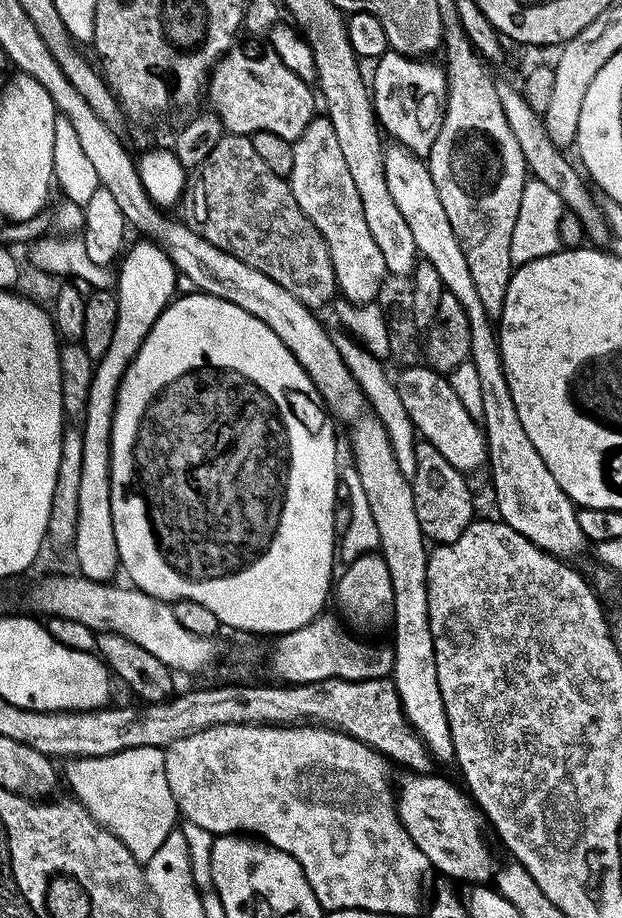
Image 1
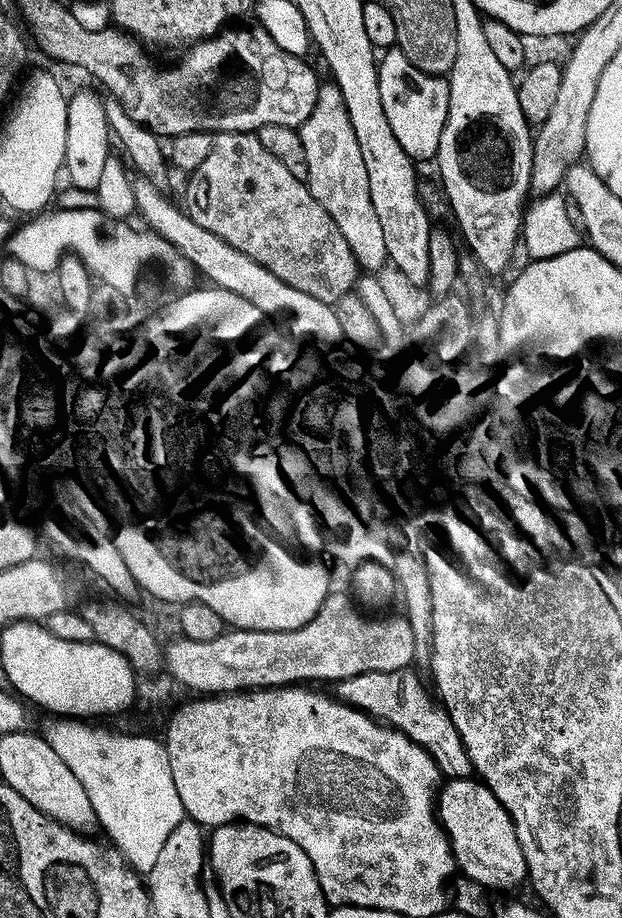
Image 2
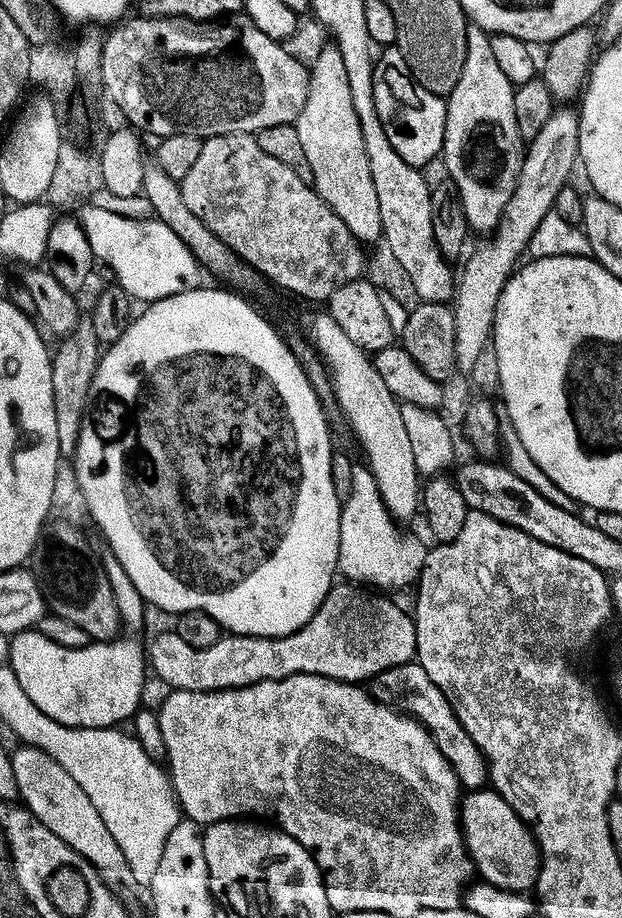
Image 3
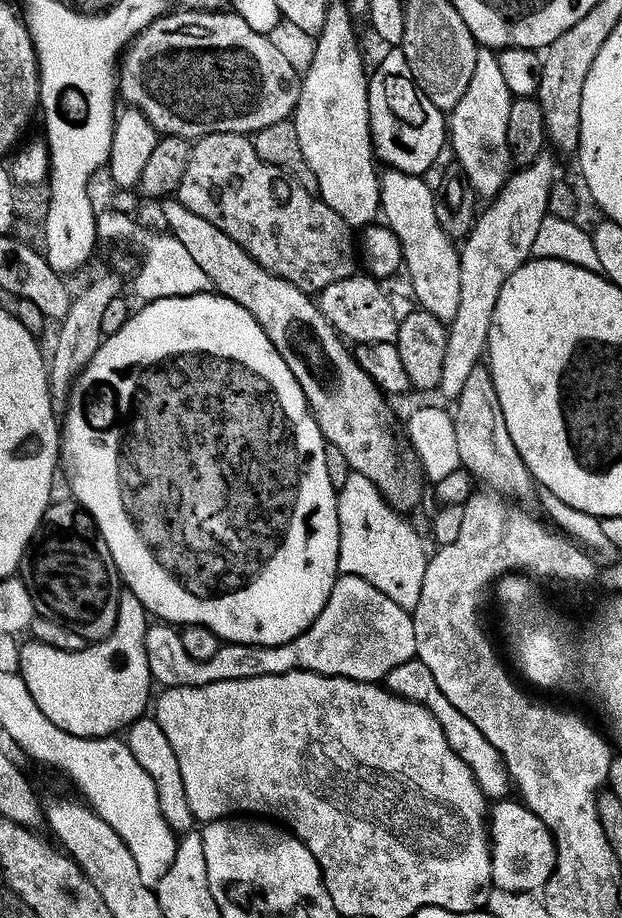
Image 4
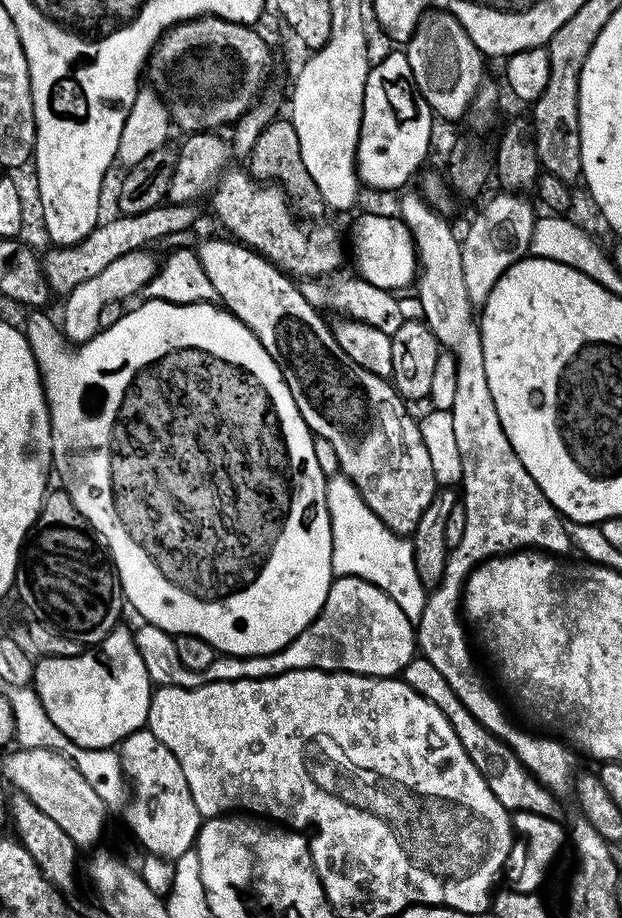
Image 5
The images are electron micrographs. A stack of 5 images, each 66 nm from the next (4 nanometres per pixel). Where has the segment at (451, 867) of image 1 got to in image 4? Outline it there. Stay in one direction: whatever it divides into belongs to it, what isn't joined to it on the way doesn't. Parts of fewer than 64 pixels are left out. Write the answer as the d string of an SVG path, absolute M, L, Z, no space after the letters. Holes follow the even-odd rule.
M512 798L495 801L488 812L491 849L491 885L512 892L541 891L556 865L556 844L552 832L537 815Z

